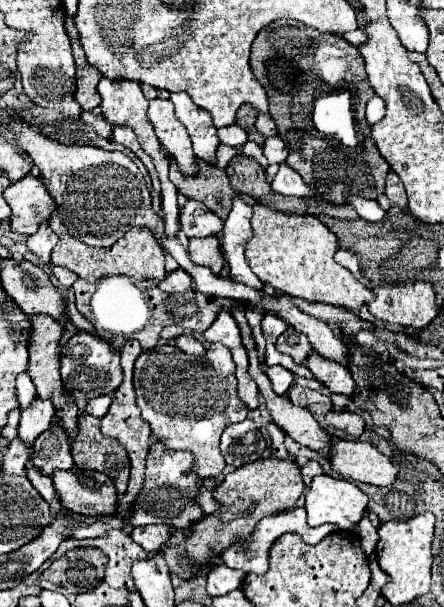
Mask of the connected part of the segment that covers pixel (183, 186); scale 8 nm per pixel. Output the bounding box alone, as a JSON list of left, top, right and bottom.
[169,158,235,220]

